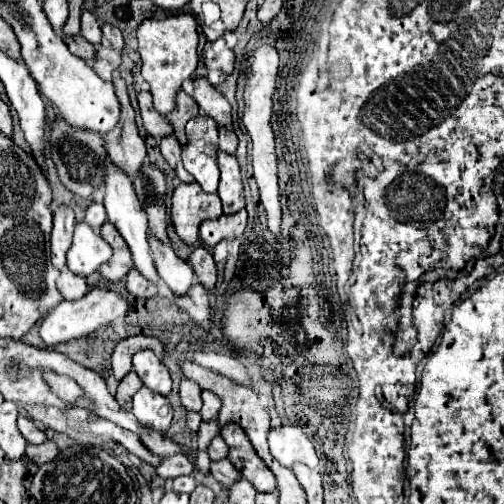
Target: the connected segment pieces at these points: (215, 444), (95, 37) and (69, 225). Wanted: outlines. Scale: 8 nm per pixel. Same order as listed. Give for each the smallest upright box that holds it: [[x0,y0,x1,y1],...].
[[209,435,229,461],[81,11,101,45],[51,205,75,271]]

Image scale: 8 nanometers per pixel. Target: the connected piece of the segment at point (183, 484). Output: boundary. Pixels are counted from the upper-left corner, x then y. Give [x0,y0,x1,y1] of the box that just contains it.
[173,475,195,493]

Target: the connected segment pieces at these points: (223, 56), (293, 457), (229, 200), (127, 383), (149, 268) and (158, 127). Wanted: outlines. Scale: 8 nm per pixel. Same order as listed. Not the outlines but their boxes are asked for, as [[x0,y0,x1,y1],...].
[[203,39,235,73],[269,425,319,469],[217,151,245,213],[115,371,143,411],[105,161,159,285],[137,89,173,139]]

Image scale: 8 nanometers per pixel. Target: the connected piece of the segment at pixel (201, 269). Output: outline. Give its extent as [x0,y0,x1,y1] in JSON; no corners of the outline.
[189,247,217,289]

